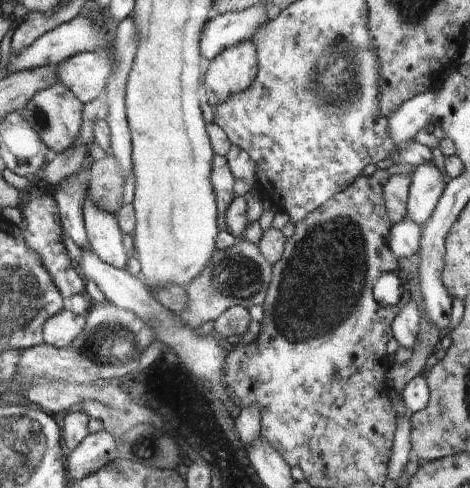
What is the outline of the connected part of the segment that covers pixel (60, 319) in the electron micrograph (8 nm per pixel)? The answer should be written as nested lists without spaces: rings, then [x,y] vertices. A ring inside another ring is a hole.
[[[62,309],[43,324],[43,340],[56,348],[66,348],[74,342],[86,326],[87,312],[75,314],[70,309]]]

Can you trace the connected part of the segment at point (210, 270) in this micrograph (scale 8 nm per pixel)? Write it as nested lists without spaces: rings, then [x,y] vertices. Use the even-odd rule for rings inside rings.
[[[242,238],[238,244],[226,250],[214,250],[206,268],[185,288],[188,293],[188,310],[179,317],[182,326],[200,329],[202,324],[218,320],[230,306],[240,305],[249,309],[251,306],[262,306],[272,278],[272,264],[262,256],[258,244],[252,244]]]

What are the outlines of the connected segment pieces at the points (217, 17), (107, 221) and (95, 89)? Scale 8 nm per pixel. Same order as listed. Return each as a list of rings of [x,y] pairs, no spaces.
[[[263,2],[238,12],[213,14],[204,26],[200,42],[202,56],[210,60],[234,44],[251,40],[256,30],[268,20],[268,12]]]
[[[86,198],[83,206],[83,220],[92,246],[92,252],[99,255],[100,260],[114,268],[126,270],[129,259],[122,244],[122,229],[111,213],[96,208],[96,204]]]
[[[95,52],[76,54],[58,65],[58,80],[67,85],[84,105],[103,95],[108,74],[110,62]]]

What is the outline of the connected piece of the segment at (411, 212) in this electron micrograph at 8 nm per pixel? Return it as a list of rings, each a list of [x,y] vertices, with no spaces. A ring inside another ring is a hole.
[[[434,162],[416,166],[411,174],[406,217],[422,227],[434,212],[444,188],[446,188],[444,176]]]

